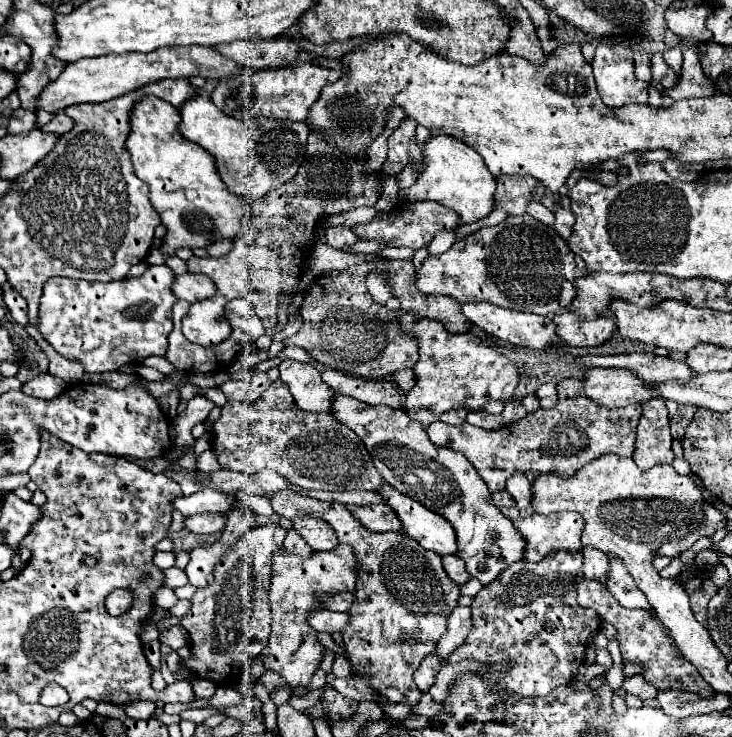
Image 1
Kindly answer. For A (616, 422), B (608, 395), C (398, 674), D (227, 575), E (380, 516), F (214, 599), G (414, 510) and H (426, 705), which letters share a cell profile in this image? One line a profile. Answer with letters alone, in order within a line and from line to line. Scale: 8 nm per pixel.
A
B
C
D F
E
G
H

